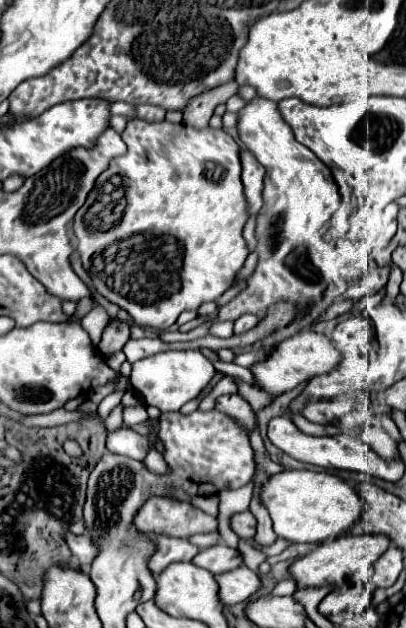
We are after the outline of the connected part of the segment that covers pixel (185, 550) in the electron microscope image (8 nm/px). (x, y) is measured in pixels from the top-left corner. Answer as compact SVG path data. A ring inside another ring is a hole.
M153 533L149 537L155 539L157 545L157 553L151 557L149 563L153 575L159 575L167 565L175 561L191 561L199 553L199 547L191 545L189 539L175 539L175 537L153 535Z

